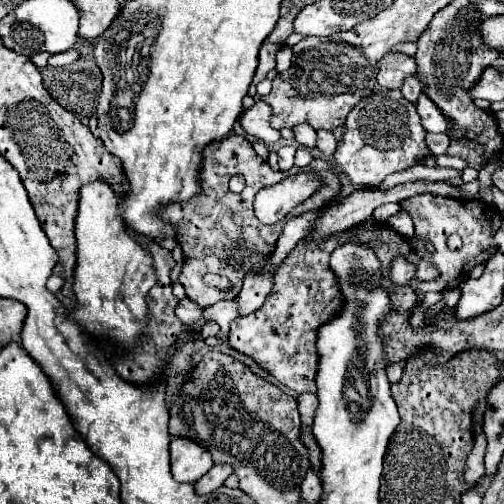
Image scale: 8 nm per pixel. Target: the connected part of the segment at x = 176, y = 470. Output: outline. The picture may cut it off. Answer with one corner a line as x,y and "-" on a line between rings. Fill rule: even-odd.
172,438
170,454
172,454
172,460
170,460
172,476
176,482
194,484
214,466
212,456
202,446
186,438

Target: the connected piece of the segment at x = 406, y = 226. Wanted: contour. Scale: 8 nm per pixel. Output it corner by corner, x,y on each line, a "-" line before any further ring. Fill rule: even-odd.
400,210
398,214
394,214
390,220
388,220
390,228
394,228
398,234
402,234
404,238
412,238
414,236
414,226
412,226
412,220
410,216
406,214
406,210

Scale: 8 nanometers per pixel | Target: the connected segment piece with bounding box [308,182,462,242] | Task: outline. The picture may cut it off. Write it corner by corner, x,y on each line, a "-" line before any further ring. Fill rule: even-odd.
406,182
406,184
400,184
400,186
388,188
388,190
378,190
378,188
358,190
358,192
350,194
348,198
344,198
338,206
326,210
326,212
322,214
322,218
318,220
314,232
308,236
308,240
318,240
318,242
320,242
320,240
328,238
330,234
334,234
334,232
338,232
338,230
348,230
348,226
354,226
354,224
358,224
358,222
364,222
366,218
372,216
374,208
378,208
378,206
382,206
382,204
386,204
386,202
398,202
398,204
400,204
402,200
406,200
406,198
410,198
410,196
414,196
414,194
422,194
422,192
432,192
432,194
440,194
440,196
446,196
446,198
450,198
450,196
462,198
462,196
456,192
456,188
452,188
448,182

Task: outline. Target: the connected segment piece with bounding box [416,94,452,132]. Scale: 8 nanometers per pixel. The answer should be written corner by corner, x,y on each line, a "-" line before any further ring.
420,94
416,102
416,110
420,114
426,132
448,132
452,128
452,124
442,116
442,112
434,106
434,102
426,94

